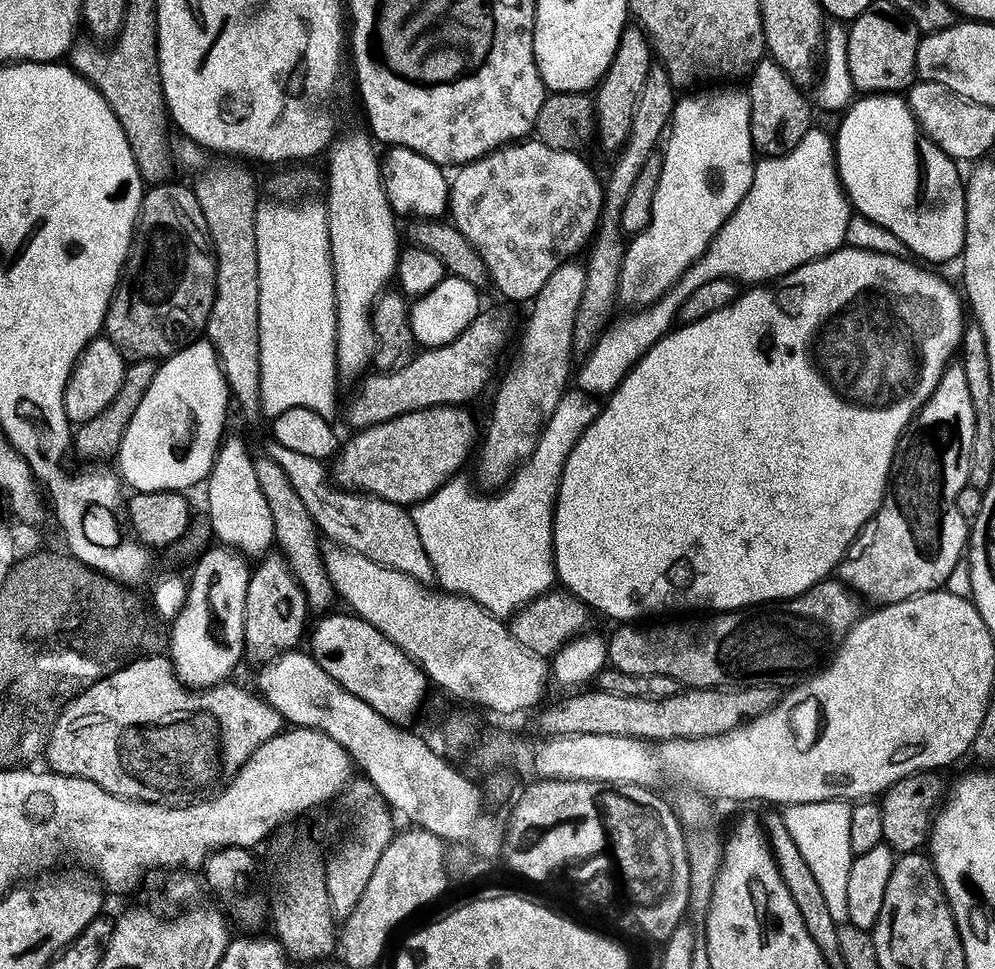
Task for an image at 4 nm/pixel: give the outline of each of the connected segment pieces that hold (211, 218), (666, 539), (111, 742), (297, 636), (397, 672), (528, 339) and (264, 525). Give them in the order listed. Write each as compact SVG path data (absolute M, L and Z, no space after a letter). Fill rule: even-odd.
M228 162L232 164L220 164L217 168L211 166L203 169L200 181L196 184L196 192L194 192L194 199L202 208L202 215L206 220L208 227L208 238L211 240L211 249L213 256L216 257L216 297L214 298L214 306L210 310L210 318L208 319L208 327L206 329L206 338L214 346L216 357L220 359L220 368L224 372L224 377L228 382L228 391L231 399L240 403L240 408L244 411L244 416L248 420L252 420L255 416L261 415L260 410L260 343L258 342L258 250L256 249L256 239L254 238L254 226L256 225L256 209L258 207L258 199L256 200L256 188L252 185L252 180L239 168L239 163Z
M849 246L839 248L822 258L798 266L792 272L779 276L777 280L744 290L748 292L741 291L736 299L722 310L714 310L714 314L706 314L706 318L695 320L693 324L681 323L680 329L677 327L669 331L661 336L654 346L650 346L647 354L626 374L624 381L612 391L611 396L603 401L596 420L585 430L582 438L578 438L574 450L570 450L566 458L566 466L562 470L562 478L556 491L556 506L552 510L552 553L556 563L557 581L576 599L587 604L593 613L601 612L602 615L616 620L612 622L640 622L645 618L655 617L652 616L655 612L688 612L691 608L708 608L704 610L711 610L713 613L730 612L773 600L789 600L791 596L800 596L825 579L831 573L828 571L831 568L833 571L853 547L851 546L852 539L859 534L860 527L864 523L867 525L880 509L880 503L884 501L884 490L888 486L888 477L892 471L892 456L896 452L896 443L900 441L900 436L907 428L908 421L930 398L934 386L938 384L938 378L957 355L966 327L966 321L964 321L966 308L962 303L961 293L959 291L956 293L938 273L927 272L926 269L919 268L919 266L924 266L906 259L908 258L903 255L892 256L890 253L878 253L870 249Z
M167 655L141 656L140 659L124 665L118 671L111 672L111 674L103 676L100 680L91 681L87 685L89 688L81 696L76 696L73 700L71 697L65 703L64 709L60 711L58 718L54 722L52 733L48 736L46 749L47 767L63 776L81 776L84 780L89 780L98 786L102 786L102 790L127 800L141 800L147 804L167 804L169 806L180 806L185 802L195 801L197 798L203 797L205 794L211 793L213 790L229 783L243 764L258 750L258 746L262 742L280 735L286 724L285 719L278 710L272 708L255 691L247 692L246 689L239 688L238 685L232 683L225 682L216 684L212 688L201 688L199 690L190 688L177 678L176 672L172 669L171 659Z
M268 554L257 564L260 565L257 568L255 565L251 569L246 586L244 646L249 657L252 655L268 658L273 654L295 649L305 639L310 609L302 586L288 569L288 563L283 556ZM304 623L306 623L305 628Z
M335 612L321 615L324 617L311 625L306 640L310 655L335 682L368 703L378 714L393 722L410 719L423 706L424 695L430 689L426 673L397 644L390 642L386 634L370 626L370 622L355 614L343 616Z
M569 262L558 266L558 270L554 270L554 274L550 274L550 278L546 278L546 286L542 286L542 290L538 290L536 299L531 301L530 308L532 313L528 316L528 325L524 328L524 338L520 344L520 354L516 358L516 365L505 376L504 381L500 384L500 389L496 392L496 402L492 406L492 421L488 424L488 433L483 433L482 444L484 440L484 446L480 452L480 480L485 484L485 489L496 490L501 486L508 483L513 471L520 467L521 463L527 460L529 454L536 449L536 443L538 438L542 434L542 430L546 426L546 422L550 418L550 414L554 414L554 410L558 406L558 402L564 397L566 389L570 384L570 368L568 372L568 363L571 362L572 356L574 357L574 349L572 347L572 331L574 330L574 318L578 314L578 302L582 302L582 290L586 286L586 274L584 273L584 264L578 262Z
M230 436L216 449L216 459L212 461L212 471L208 474L206 515L212 523L213 537L221 545L245 557L260 558L273 547L276 538L274 518L270 518L270 506L266 506L266 498L262 498L262 490L258 490L258 478L254 475L253 453L248 453L242 437Z

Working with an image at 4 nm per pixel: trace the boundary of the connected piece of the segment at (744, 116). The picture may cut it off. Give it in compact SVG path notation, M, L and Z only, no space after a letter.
M716 86L711 90L696 90L691 94L681 95L672 111L663 148L662 174L658 178L658 190L654 194L652 217L647 228L635 233L624 250L618 300L628 310L647 308L649 304L661 300L665 292L673 284L677 284L680 277L699 260L720 227L730 218L730 214L734 214L742 198L746 198L746 190L750 190L756 169L747 91L740 89L739 92L736 86Z

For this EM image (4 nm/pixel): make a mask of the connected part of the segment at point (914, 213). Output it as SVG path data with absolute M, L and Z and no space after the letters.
M864 94L843 113L844 121L834 132L834 145L836 171L844 185L844 195L857 213L894 234L913 257L921 256L916 258L933 260L936 264L955 261L964 250L964 222L962 184L960 180L952 180L954 162L943 154L927 156L924 153L925 141L916 140L917 125L910 122L907 115L892 116L892 100L888 94Z

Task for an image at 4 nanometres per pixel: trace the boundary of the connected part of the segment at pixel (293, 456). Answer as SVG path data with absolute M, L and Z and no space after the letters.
M273 438L268 442L262 448L263 455L282 466L286 478L290 478L290 486L298 490L298 498L302 498L306 510L310 510L310 518L314 518L317 529L331 543L341 544L343 548L354 550L382 566L398 570L422 585L431 585L436 580L436 571L422 546L422 538L418 538L418 526L414 526L411 511L407 507L339 487L334 483L323 459L290 450Z

